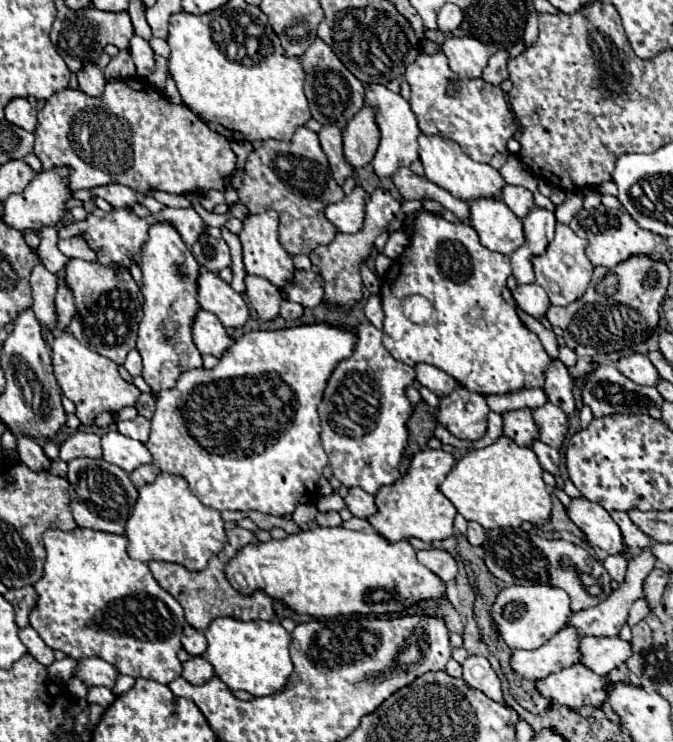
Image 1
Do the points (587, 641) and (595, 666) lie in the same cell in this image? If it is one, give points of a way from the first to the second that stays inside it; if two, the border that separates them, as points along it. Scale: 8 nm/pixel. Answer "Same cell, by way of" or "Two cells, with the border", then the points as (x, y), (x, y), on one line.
Same cell, by way of (593, 654)

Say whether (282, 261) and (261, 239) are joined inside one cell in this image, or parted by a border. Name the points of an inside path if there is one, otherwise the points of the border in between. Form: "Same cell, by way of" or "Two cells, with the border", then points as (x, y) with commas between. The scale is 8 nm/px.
Same cell, by way of (282, 258)

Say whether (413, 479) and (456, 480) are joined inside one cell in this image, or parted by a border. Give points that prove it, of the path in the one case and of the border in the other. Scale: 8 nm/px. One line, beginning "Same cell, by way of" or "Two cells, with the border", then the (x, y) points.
Two cells, with the border (456, 460), (454, 468), (439, 485), (438, 490), (452, 502), (457, 510), (457, 514)

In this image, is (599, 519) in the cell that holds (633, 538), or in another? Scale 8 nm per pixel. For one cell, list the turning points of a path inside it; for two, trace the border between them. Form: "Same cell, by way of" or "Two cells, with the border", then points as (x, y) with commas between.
Two cells, with the border (610, 513), (614, 522), (620, 527), (620, 532), (627, 549)

